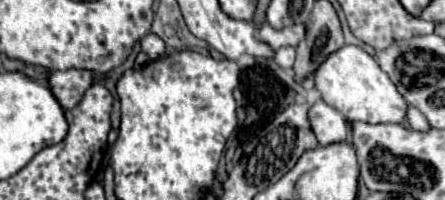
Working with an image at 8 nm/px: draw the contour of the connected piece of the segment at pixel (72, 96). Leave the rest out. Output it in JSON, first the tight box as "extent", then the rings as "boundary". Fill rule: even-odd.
{"extent":[50,70,92,110],"boundary":[[[64,70],[64,72],[52,72],[50,76],[50,88],[54,90],[54,96],[58,102],[62,102],[64,110],[74,108],[82,94],[92,86],[92,76],[88,70]]]}

